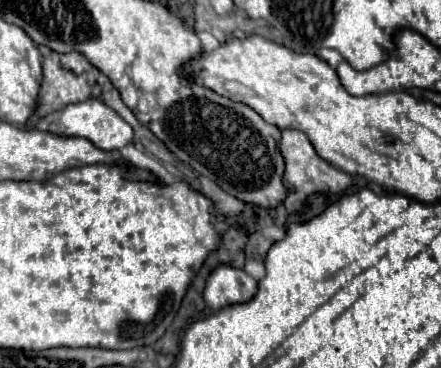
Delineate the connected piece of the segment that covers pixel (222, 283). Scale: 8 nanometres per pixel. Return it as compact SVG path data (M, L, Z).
M220 265L214 269L206 281L204 301L210 309L220 311L234 303L250 301L256 293L256 279L252 279L244 269Z

